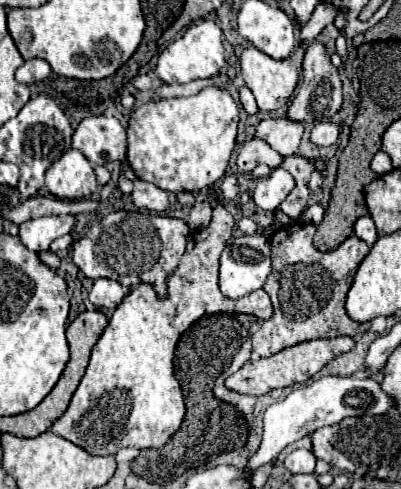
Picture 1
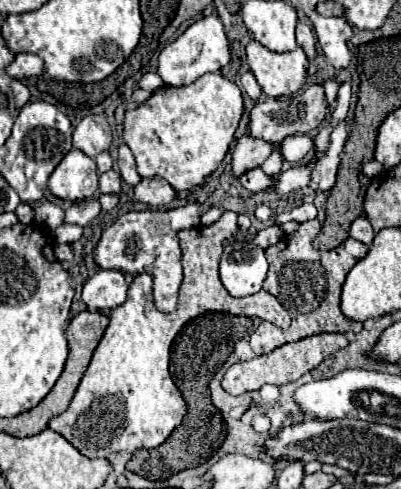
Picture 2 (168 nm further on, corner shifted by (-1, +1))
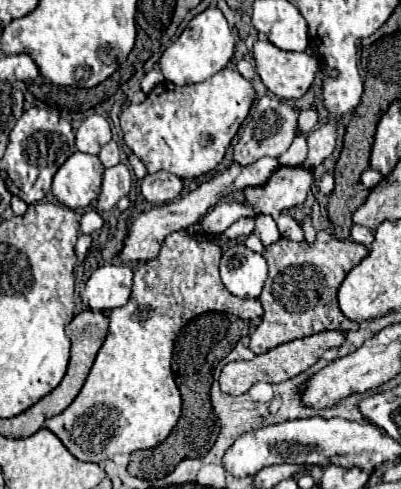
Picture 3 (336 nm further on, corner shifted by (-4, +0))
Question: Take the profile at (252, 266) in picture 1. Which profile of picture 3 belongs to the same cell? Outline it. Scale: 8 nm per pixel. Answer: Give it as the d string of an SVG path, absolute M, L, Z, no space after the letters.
M236 244L236 246L228 248L222 254L222 260L220 260L220 276L222 276L222 282L224 282L224 286L228 288L230 294L234 294L238 298L258 298L260 292L262 292L264 280L268 278L268 264L262 258L262 254L252 252L244 244Z

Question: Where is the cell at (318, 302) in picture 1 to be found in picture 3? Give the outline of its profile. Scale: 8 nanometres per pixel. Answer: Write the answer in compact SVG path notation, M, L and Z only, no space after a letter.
M320 230L314 244L308 244L308 240L292 242L288 238L280 238L278 242L266 246L262 256L268 262L270 274L258 298L262 302L264 316L262 324L250 338L250 350L254 354L264 354L284 342L306 338L316 332L348 332L352 328L352 322L342 314L336 296L346 274L368 256L366 246L350 240L340 242L326 230Z

